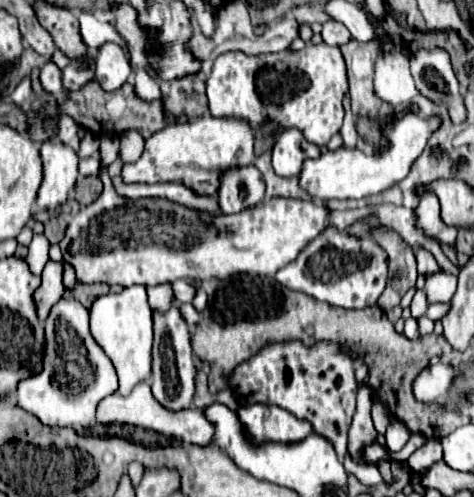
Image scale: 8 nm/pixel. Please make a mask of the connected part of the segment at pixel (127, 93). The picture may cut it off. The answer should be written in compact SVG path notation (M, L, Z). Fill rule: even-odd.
M94 79L90 83L86 83L84 89L70 93L60 105L58 111L64 115L70 115L80 127L92 131L98 137L120 137L130 129L136 129L144 139L148 139L152 133L164 129L164 109L166 103L162 105L162 101L142 101L134 95L134 87L130 83L122 85L118 91L108 93L104 91Z

